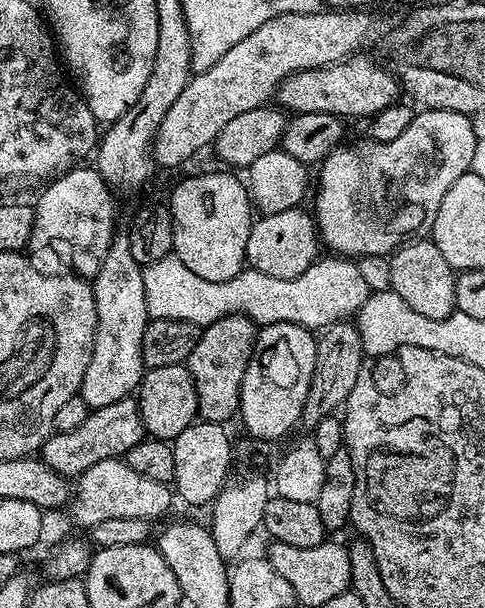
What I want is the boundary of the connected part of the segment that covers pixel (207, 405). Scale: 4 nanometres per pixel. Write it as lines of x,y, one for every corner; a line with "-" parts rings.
229,315
215,323
202,328
200,341
196,341
196,349
186,358
186,367
192,373
192,381
196,385
198,398
198,414
205,422
229,424
230,418
238,415
240,405
240,385
244,381
244,369
248,369
248,361
254,352
254,336
256,324
246,315

